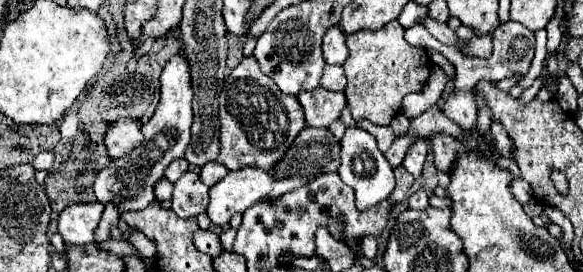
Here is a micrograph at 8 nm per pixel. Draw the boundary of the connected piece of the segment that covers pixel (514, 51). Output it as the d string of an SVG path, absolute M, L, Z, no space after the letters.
M504 22L494 30L494 54L484 60L484 58L470 58L464 56L458 48L454 46L446 46L442 42L438 42L432 34L428 34L428 30L424 30L422 24L414 24L412 28L406 30L406 42L414 44L414 46L422 46L426 50L438 50L442 52L456 68L456 78L454 78L454 90L474 90L474 86L480 80L490 80L490 82L498 82L502 78L514 76L514 74L526 74L534 56L534 34L522 26L520 22Z

